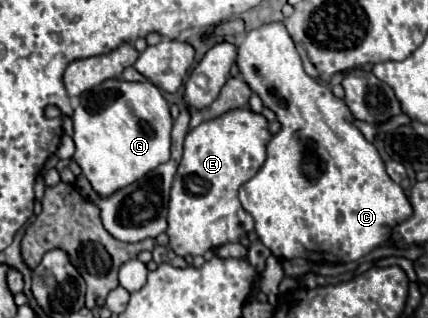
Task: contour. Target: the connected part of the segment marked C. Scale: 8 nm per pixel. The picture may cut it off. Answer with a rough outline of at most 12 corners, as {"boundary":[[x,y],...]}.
{"boundary":[[285,24],[241,78],[281,122],[239,188],[279,260],[355,262],[411,216]]}

